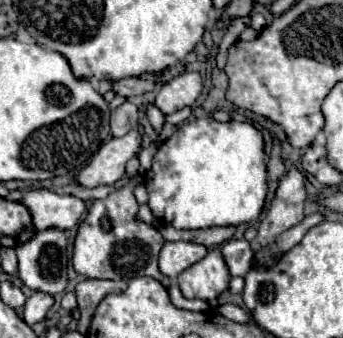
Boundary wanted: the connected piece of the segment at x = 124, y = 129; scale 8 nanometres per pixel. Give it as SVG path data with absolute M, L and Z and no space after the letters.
M125 102L111 112L111 132L113 136L125 136L129 130L137 128L139 110L135 104Z

